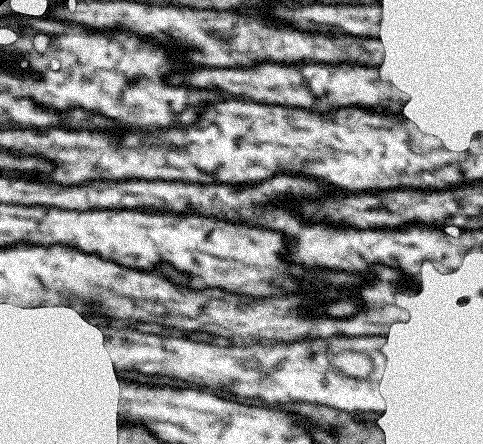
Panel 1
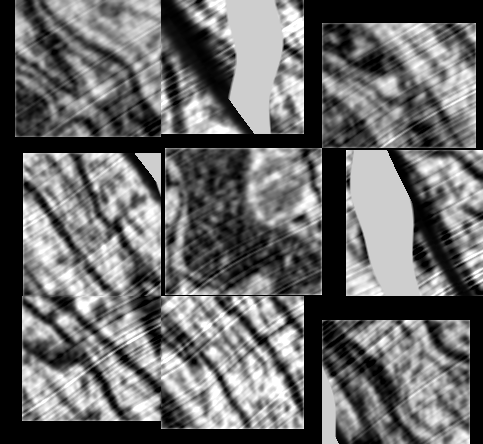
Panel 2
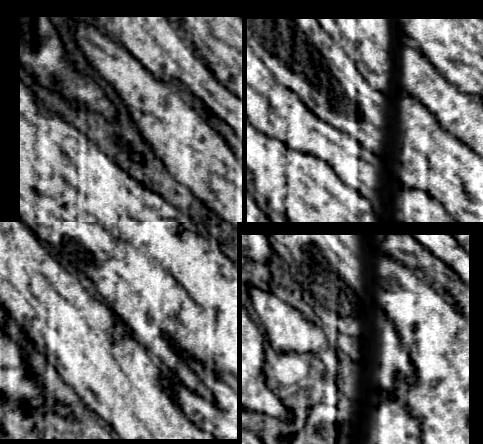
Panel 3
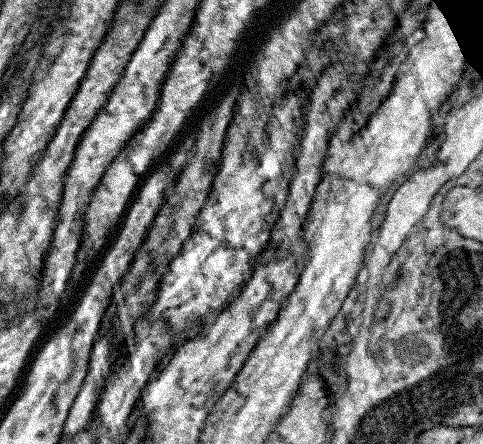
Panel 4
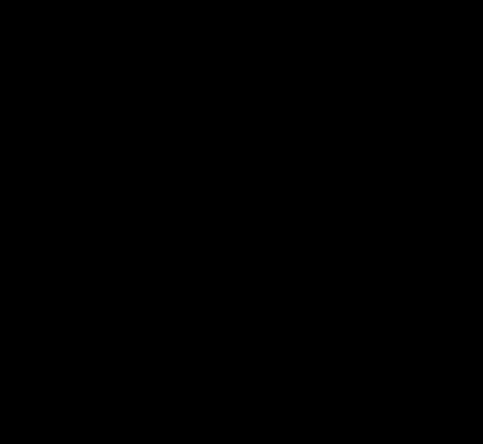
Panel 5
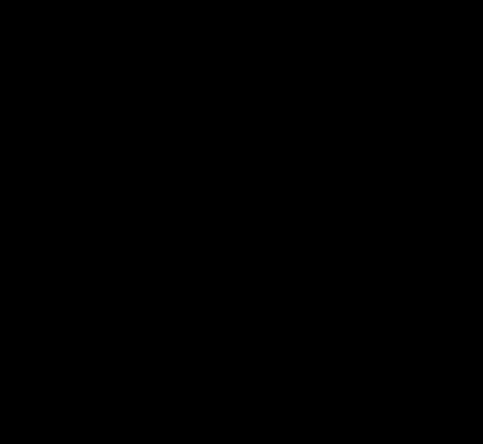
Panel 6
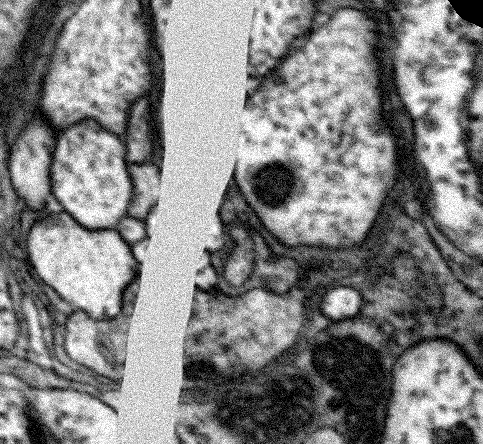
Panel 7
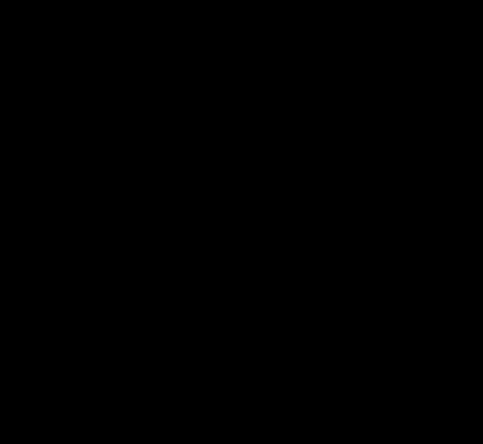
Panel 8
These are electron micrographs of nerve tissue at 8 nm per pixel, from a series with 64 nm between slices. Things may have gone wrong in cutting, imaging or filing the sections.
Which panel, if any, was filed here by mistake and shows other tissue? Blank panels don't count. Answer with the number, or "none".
7

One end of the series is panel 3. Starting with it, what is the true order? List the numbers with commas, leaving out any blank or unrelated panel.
3, 1, 2, 4

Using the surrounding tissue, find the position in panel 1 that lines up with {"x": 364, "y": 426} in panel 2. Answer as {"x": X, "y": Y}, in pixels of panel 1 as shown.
{"x": 298, "y": 235}

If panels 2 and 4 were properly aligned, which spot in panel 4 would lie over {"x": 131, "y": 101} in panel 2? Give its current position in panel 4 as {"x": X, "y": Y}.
{"x": 421, "y": 175}

